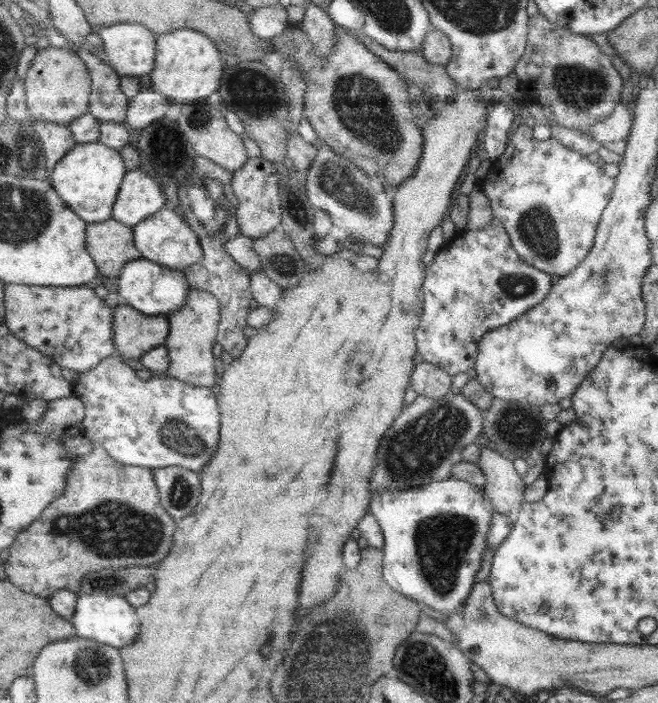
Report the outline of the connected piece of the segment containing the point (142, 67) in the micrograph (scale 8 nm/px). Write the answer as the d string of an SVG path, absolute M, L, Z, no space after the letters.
M120 23L110 27L102 26L98 31L103 39L104 60L120 75L140 78L146 74L151 75L155 71L159 38L147 25Z

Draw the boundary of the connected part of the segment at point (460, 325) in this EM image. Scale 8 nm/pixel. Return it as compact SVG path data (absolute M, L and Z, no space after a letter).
M494 216L492 223L484 228L459 231L458 237L446 243L436 254L435 261L426 271L424 314L417 331L422 358L453 375L477 368L483 338L496 328L514 323L532 307L542 303L550 294L552 286L551 274L528 264L520 253L516 252L511 235L500 218Z

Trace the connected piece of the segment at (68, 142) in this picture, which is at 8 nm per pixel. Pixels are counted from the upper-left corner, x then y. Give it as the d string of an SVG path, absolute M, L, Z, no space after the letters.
M37 119L33 124L45 146L48 169L53 172L58 163L64 160L75 146L78 146L79 141L68 125Z

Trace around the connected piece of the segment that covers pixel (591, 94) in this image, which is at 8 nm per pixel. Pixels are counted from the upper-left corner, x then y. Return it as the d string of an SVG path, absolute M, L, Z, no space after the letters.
M538 10L532 14L527 52L523 53L514 72L520 80L520 91L525 91L526 96L536 96L540 105L550 107L553 122L558 121L566 128L577 131L586 130L588 126L604 121L621 103L623 80L612 65L611 58L604 52L600 52L589 36L578 35L554 24L547 17L542 16Z

